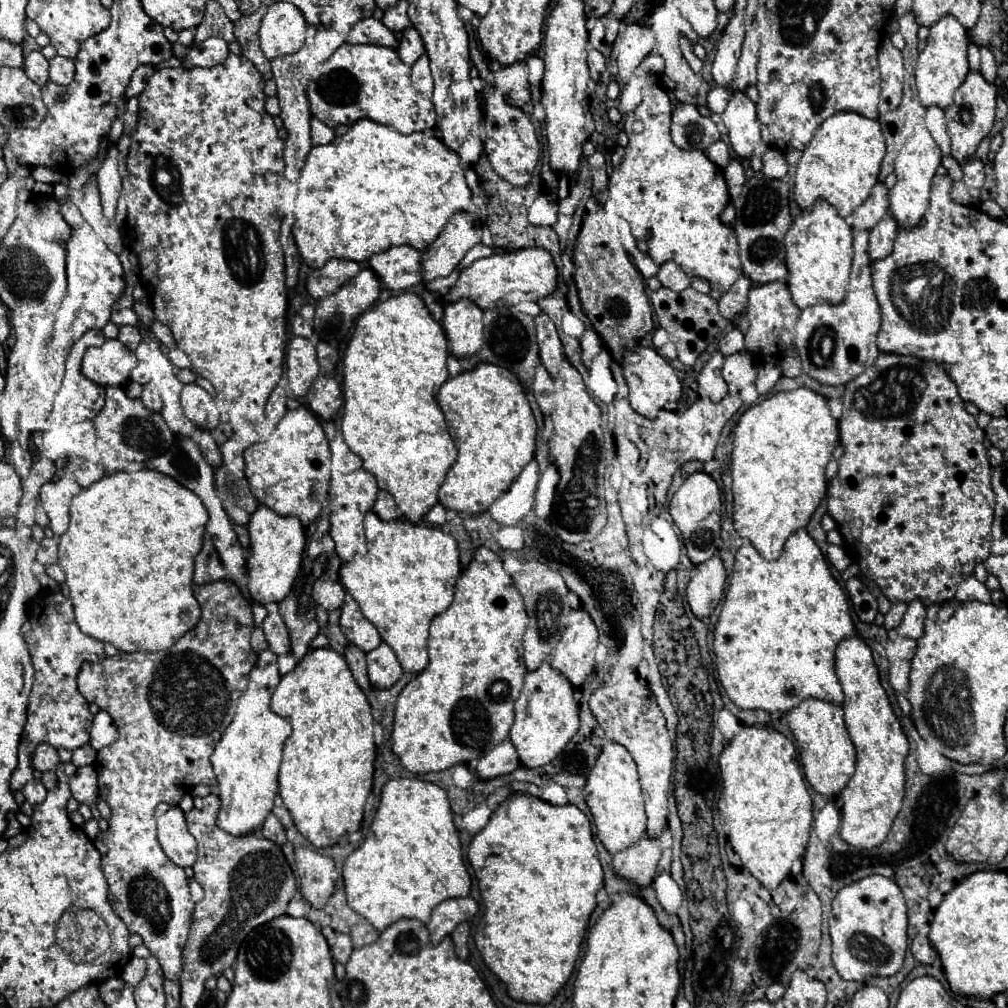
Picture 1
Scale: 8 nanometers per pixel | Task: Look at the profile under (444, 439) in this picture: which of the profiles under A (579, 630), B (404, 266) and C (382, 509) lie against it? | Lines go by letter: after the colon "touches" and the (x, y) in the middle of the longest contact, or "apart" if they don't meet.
A: apart
B: touches (399, 292)
C: touches (393, 498)

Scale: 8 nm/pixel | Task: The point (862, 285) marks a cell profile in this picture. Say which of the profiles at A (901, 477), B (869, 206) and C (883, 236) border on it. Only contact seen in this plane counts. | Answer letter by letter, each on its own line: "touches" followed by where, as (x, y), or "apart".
A: touches (864, 370)
B: touches (861, 228)
C: touches (867, 247)

